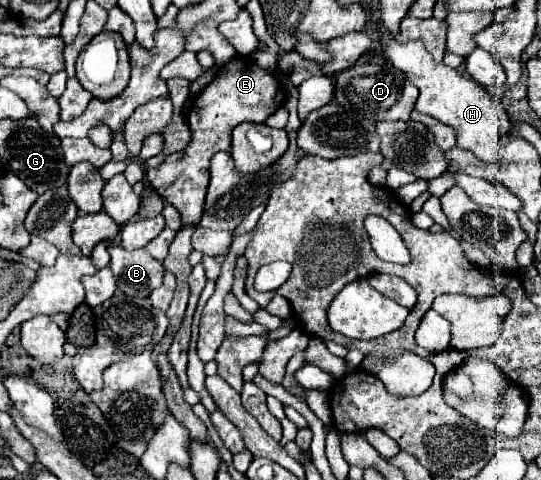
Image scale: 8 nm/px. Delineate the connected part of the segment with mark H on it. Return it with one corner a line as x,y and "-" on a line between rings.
380,28
380,36
384,42
386,60
394,68
402,70
406,74
406,78
420,90
416,110
454,128
458,148
474,152
474,156
480,158
482,162
498,160
498,140
506,134
510,134
510,128
512,128
506,108
502,104
494,102
492,96
488,96
488,92
482,86
478,86
474,80
458,74
456,70
452,70
444,64
436,64
420,40
400,44
384,28

